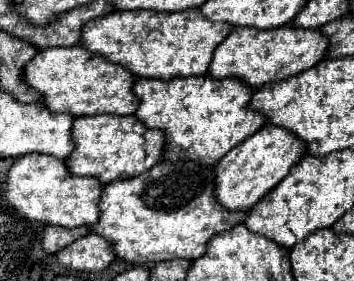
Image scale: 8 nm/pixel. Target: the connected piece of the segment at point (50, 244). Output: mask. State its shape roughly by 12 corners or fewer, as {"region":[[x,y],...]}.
{"region":[[47,226],[43,234],[45,252],[59,252],[77,238],[89,234],[87,228],[63,230]]}

